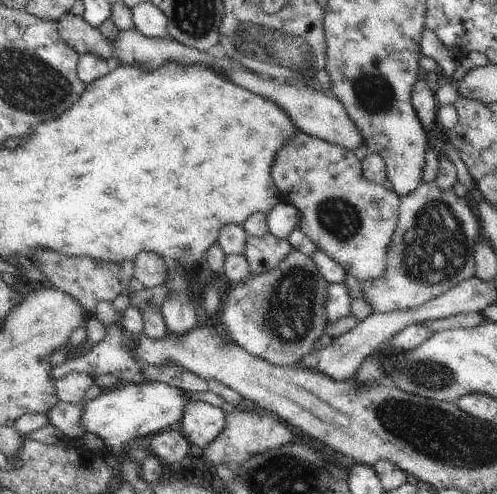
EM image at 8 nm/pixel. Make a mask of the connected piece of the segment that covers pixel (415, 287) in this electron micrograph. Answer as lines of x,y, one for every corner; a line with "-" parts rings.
436,182
421,183
410,195
401,197
399,220
387,249
387,271
379,279
363,282
363,299
371,303
373,312
406,311
421,306
475,276
474,250
480,240
479,221
453,189
441,191

